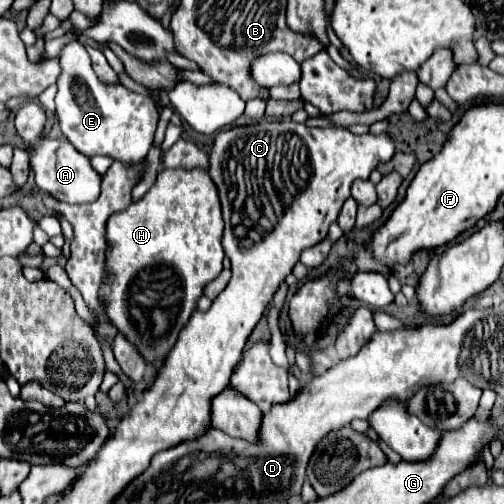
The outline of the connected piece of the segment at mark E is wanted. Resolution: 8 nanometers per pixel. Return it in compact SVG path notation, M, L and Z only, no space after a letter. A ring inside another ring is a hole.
M69 43L61 51L61 77L57 81L57 117L69 143L87 157L107 155L123 165L141 163L153 143L159 111L149 95L139 95L123 85L105 85L91 69L89 55L81 43Z

